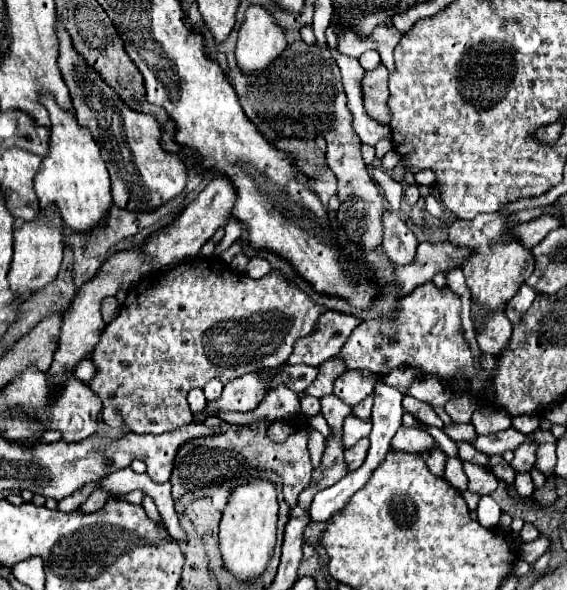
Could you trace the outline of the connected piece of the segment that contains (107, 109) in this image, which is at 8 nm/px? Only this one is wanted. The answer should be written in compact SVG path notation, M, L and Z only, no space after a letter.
M57 20L55 32L59 38L57 66L69 88L77 120L89 128L101 148L101 156L111 174L113 202L123 210L153 212L171 198L179 196L185 190L189 168L181 154L163 150L159 140L163 134L159 120L155 116L135 112L127 108L123 100L119 100L119 94L99 76L99 72L95 72L95 68L91 68L91 64L87 64L79 52L75 52L71 36L61 20Z

